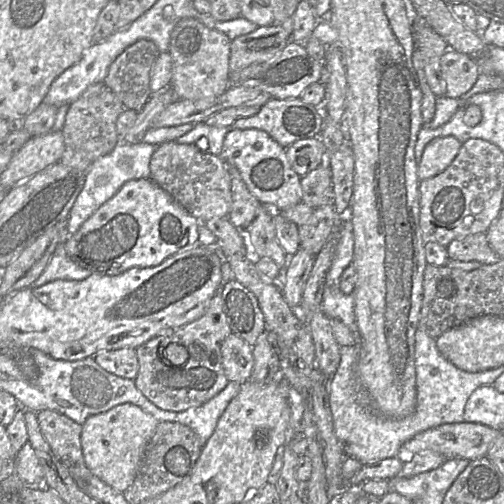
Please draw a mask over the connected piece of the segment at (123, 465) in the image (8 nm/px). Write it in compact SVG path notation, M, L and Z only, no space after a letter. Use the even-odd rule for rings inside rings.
M131 403L119 404L106 412L89 416L82 425L81 433L85 465L100 480L124 492L139 472L146 447L158 423L151 414Z

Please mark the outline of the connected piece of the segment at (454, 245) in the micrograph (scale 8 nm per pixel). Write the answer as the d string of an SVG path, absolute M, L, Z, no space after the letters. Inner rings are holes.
M477 233L451 241L446 247L448 258L457 261L477 261L493 264L501 258L489 245L485 233Z

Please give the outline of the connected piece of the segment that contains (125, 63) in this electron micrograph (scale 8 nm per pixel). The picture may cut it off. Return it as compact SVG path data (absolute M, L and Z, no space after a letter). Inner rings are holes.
M142 39L127 47L111 63L103 82L120 99L125 109L139 111L151 97L150 72L159 54L157 46L152 41Z

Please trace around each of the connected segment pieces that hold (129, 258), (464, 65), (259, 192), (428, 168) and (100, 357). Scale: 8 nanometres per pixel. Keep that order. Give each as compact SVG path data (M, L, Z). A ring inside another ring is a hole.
M132 179L102 204L74 234L64 241L67 256L92 273L119 275L133 267L153 267L168 257L190 249L199 242L200 221L187 212L169 193L152 179Z
M449 49L440 59L440 67L446 83L445 95L449 98L461 98L465 95L482 72L475 58Z
M231 128L224 138L221 157L238 169L249 191L263 205L281 212L302 202L301 177L291 167L286 149L263 130Z
M453 136L438 137L430 141L417 164L420 181L442 173L456 158L462 143Z
M134 348L101 351L94 356L94 360L107 372L126 379L135 380L139 371L137 352Z

